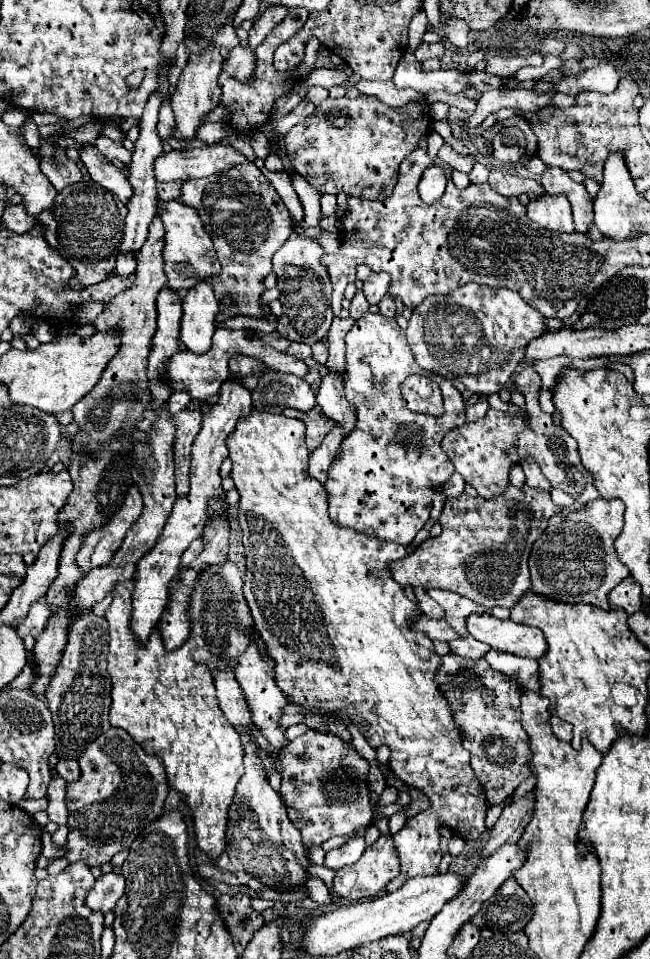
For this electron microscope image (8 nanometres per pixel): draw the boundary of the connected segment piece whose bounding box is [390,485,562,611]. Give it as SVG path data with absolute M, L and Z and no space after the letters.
M508 485L504 495L494 499L482 499L482 497L468 497L466 493L458 497L446 499L446 505L442 509L442 515L438 523L442 525L442 533L434 539L424 541L412 555L396 561L390 565L392 577L402 587L438 587L446 591L454 591L458 595L464 595L480 605L484 605L488 611L494 607L512 607L520 595L524 595L530 589L530 573L528 573L528 557L532 551L534 541L546 531L548 519L554 513L560 513L562 507L554 505L548 491L534 489L524 485L522 489Z

